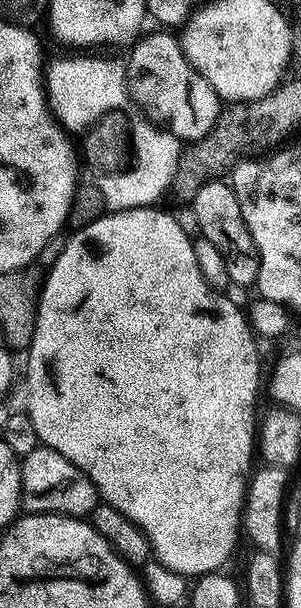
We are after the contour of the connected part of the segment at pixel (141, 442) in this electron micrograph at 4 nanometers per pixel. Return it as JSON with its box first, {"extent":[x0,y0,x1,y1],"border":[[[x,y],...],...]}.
{"extent":[25,206,259,577],"border":[[[158,206],[149,207],[131,207],[127,211],[113,211],[103,213],[100,219],[95,219],[92,223],[87,223],[67,244],[63,247],[63,252],[55,259],[55,264],[51,267],[51,272],[46,272],[43,286],[39,292],[39,311],[35,315],[35,332],[31,338],[31,345],[26,352],[27,355],[27,404],[25,410],[27,416],[33,421],[33,429],[37,429],[37,437],[40,444],[49,449],[53,449],[57,453],[61,453],[61,457],[65,457],[69,461],[73,461],[73,465],[77,465],[77,469],[81,469],[89,477],[89,481],[93,481],[95,490],[98,491],[100,500],[109,505],[113,505],[113,509],[117,509],[121,513],[125,513],[125,517],[133,523],[133,525],[143,531],[149,545],[151,546],[151,554],[161,565],[165,565],[169,569],[173,569],[177,573],[188,577],[198,577],[201,575],[210,575],[218,572],[219,567],[231,554],[235,551],[235,542],[238,541],[239,535],[241,539],[241,520],[243,518],[243,509],[247,497],[247,485],[249,476],[252,474],[251,454],[254,456],[257,451],[257,415],[255,419],[255,398],[259,395],[259,347],[257,336],[251,330],[251,325],[247,321],[247,316],[238,307],[233,300],[227,296],[222,290],[211,287],[205,281],[205,277],[201,277],[201,269],[197,269],[197,257],[195,256],[195,245],[192,236],[187,236],[187,231],[170,215],[167,211],[158,211]]]}

